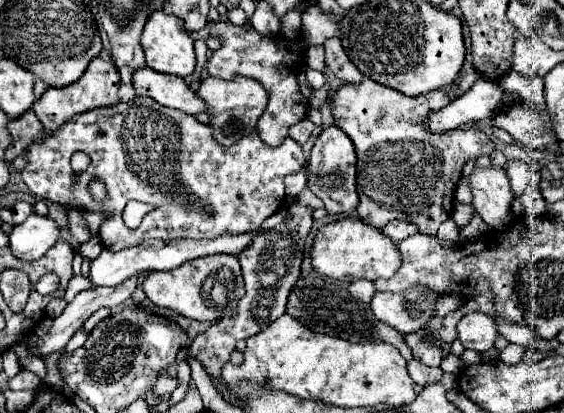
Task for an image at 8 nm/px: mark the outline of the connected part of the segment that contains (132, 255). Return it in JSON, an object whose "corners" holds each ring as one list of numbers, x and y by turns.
{"corners":[[257,229,257,231,251,231,251,233,241,233,241,235,219,235,215,239,175,239,175,241,151,239,151,241,145,241,143,245,123,249,123,251,117,251,117,253,109,253,109,249,103,249,103,253,97,259,91,261,89,281,95,287,101,287,101,285,115,287,131,275,139,275,139,273,145,273,145,271,159,271,159,269,175,269,175,267,183,265,185,261,191,261,191,259,197,259,197,257,221,255,221,253,237,257,243,249,247,249,251,245,251,239,255,239,255,235,259,231,263,231,263,229]]}

